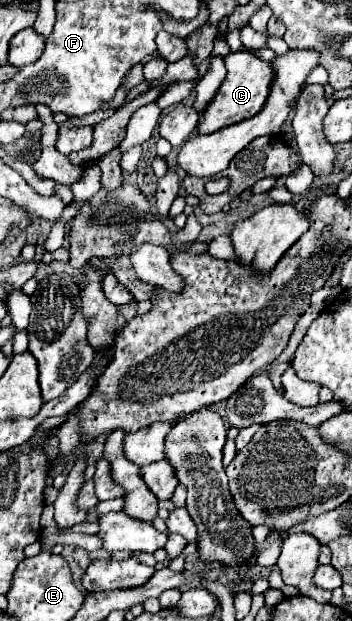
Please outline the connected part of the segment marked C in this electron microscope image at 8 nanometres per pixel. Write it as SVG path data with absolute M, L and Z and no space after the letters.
M236 51L224 57L224 65L228 69L226 79L222 81L220 89L212 97L212 101L206 105L206 109L200 115L200 123L196 127L198 133L214 133L226 125L238 123L242 119L248 119L260 111L264 105L264 99L268 97L268 87L272 83L272 67L266 61L260 61L250 51Z

